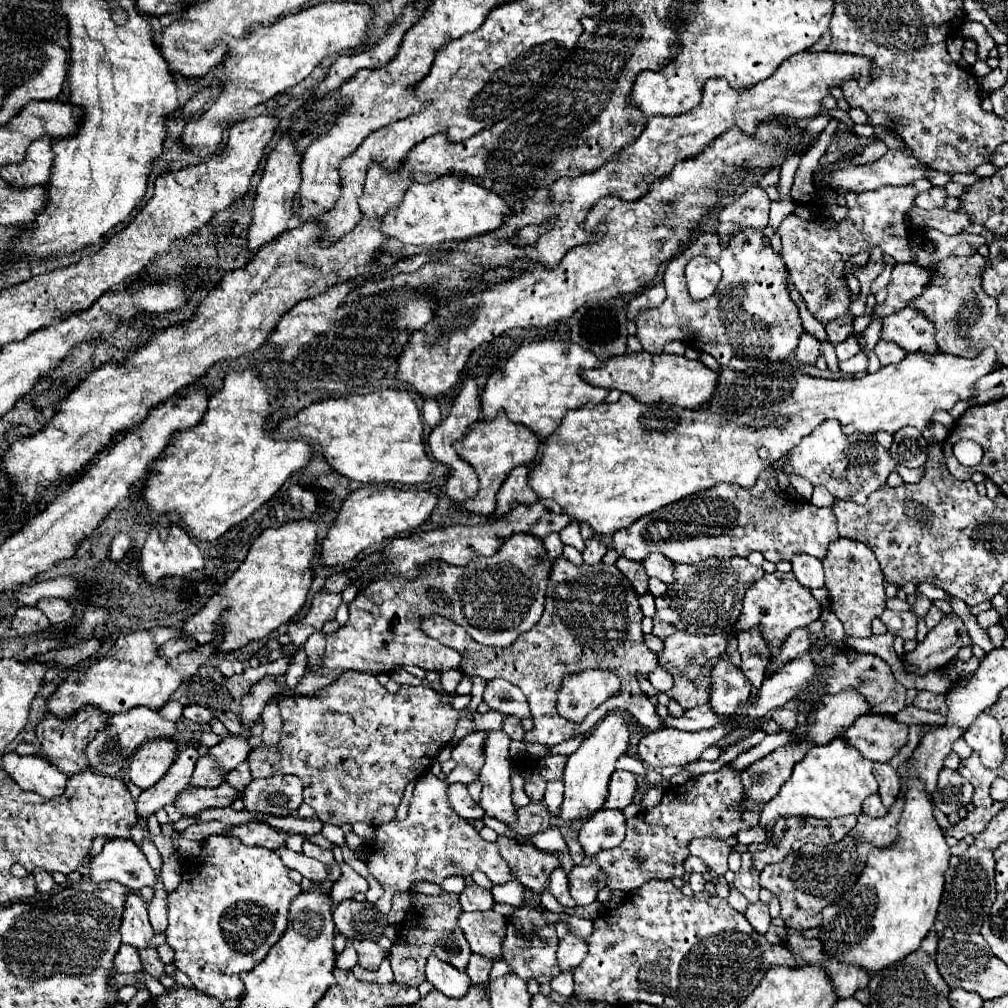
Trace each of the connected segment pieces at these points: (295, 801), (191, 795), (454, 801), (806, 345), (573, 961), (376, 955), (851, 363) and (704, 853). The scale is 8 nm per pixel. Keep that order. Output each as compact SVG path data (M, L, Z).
M297 775L253 779L245 789L243 803L247 811L261 811L277 817L295 815L303 803L303 781Z
M223 783L221 787L215 787L215 789L189 785L175 797L173 805L177 807L177 811L181 815L193 817L211 807L227 807L227 805L231 805L233 799L237 799L237 791L233 791L233 787L229 787L227 783Z
M453 783L449 787L449 803L457 811L457 815L465 819L481 819L481 805L471 799L467 785Z
M803 333L801 339L799 339L799 345L797 345L797 349L795 349L795 355L797 355L799 361L803 361L803 363L807 363L807 365L813 367L815 361L817 361L817 357L821 355L819 341L817 341L813 335Z
M567 933L559 941L559 949L557 949L557 959L559 959L561 971L575 969L585 959L585 953L587 951L589 951L589 947L587 947L587 941L585 939L581 939L575 933Z
M353 941L353 947L355 947L355 951L357 951L359 965L361 965L363 969L369 969L369 971L375 971L375 969L381 965L383 957L389 953L389 951L381 949L381 947L379 947L377 943L373 943L373 941Z
M857 353L853 359L841 361L841 363L839 363L839 369L841 369L845 375L855 377L855 375L861 375L861 373L867 369L867 363L869 363L867 355L865 355L865 353Z
M713 837L693 839L689 843L689 851L691 851L691 855L703 859L715 875L724 875L729 869L728 856L731 846L721 839L713 839Z

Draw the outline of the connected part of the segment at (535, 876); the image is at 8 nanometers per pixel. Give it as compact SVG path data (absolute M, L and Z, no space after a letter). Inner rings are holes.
M499 837L497 845L501 847L503 859L513 869L517 881L531 891L541 893L551 871L559 867L559 859L551 853L539 851L529 841L515 841L509 837Z

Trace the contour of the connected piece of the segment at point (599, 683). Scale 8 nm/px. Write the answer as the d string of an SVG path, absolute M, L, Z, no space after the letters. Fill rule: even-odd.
M585 669L565 675L557 695L557 711L569 721L581 723L595 707L617 691L617 677L611 671Z

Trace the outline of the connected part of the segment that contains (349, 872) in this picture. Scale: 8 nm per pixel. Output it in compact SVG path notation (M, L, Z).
M347 863L341 865L341 879L333 883L331 891L329 891L329 897L331 897L331 903L333 907L337 907L339 903L347 901L347 899L353 899L355 893L367 893L369 885L367 885L367 879L361 877L359 873L355 873Z

